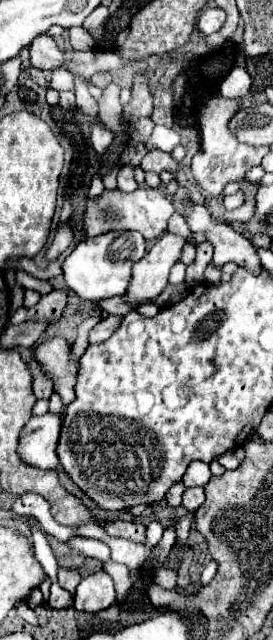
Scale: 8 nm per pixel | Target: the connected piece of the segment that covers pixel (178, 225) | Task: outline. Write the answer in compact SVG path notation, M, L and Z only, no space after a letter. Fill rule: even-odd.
M179 213L173 215L173 219L171 219L171 223L169 223L169 231L177 233L177 235L183 235L191 245L195 245L195 243L193 243L193 231L189 229L189 225L185 223L185 219L183 219Z

